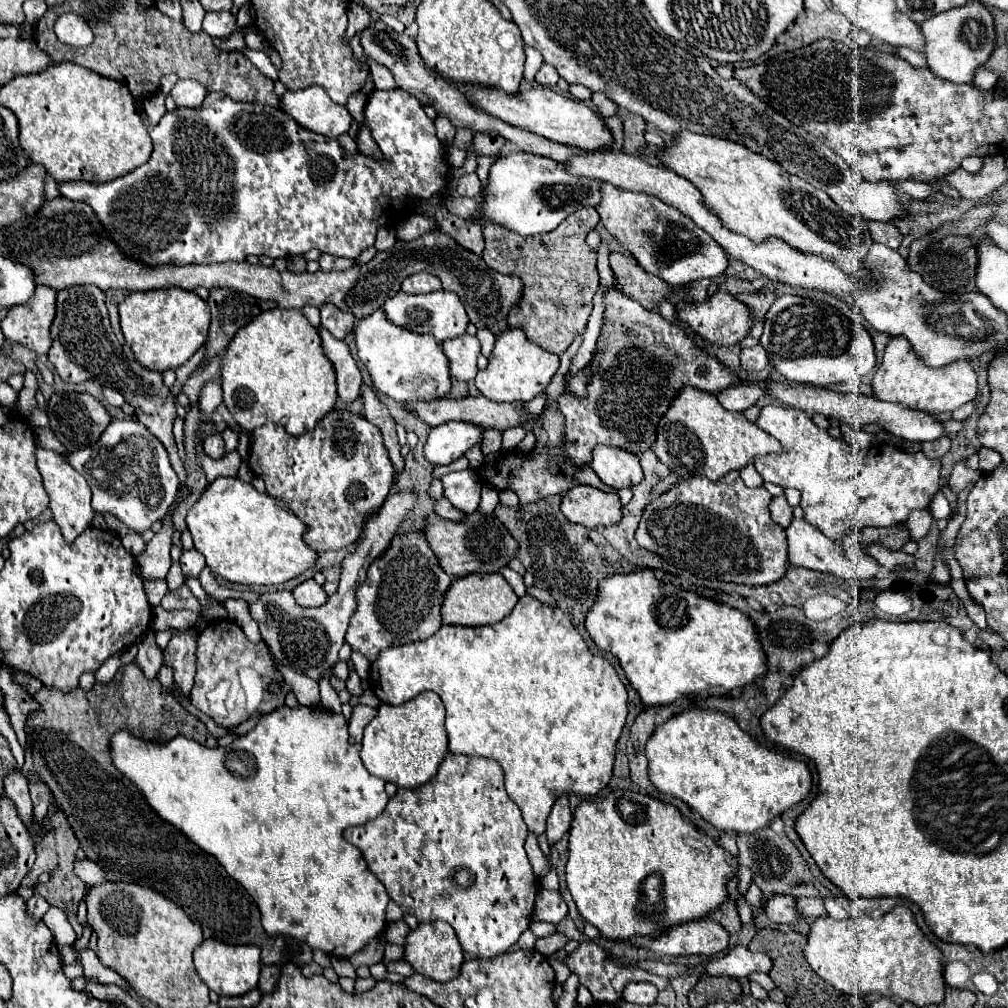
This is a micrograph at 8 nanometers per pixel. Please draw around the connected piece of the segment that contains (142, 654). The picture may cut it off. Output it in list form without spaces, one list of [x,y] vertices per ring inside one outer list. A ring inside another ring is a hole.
[[[146,631],[144,637],[138,641],[138,657],[140,667],[146,677],[154,677],[162,667],[162,649],[154,641],[154,631]]]

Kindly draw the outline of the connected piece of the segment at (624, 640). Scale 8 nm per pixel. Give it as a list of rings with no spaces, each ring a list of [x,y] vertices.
[[[650,569],[606,577],[600,583],[596,605],[588,611],[586,631],[602,651],[612,653],[620,661],[626,679],[648,707],[672,705],[688,695],[728,695],[734,689],[752,685],[768,671],[764,651],[760,649],[760,637],[756,637],[756,625],[752,625],[746,613],[670,583],[660,583]]]

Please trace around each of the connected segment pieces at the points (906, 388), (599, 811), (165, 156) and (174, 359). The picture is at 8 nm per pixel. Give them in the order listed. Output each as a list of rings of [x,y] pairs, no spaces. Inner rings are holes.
[[[894,337],[886,345],[882,365],[874,373],[872,379],[874,395],[884,401],[896,401],[902,405],[908,405],[910,409],[918,409],[924,413],[950,413],[966,403],[970,403],[976,393],[976,371],[970,361],[952,361],[952,365],[944,365],[940,369],[932,369],[930,365],[924,365],[920,357],[916,357],[916,351],[904,337]]]
[[[618,789],[612,791],[606,797],[594,799],[594,801],[582,801],[572,817],[572,827],[570,827],[570,835],[568,835],[568,863],[566,863],[566,883],[568,889],[572,893],[572,899],[576,901],[576,907],[580,911],[580,915],[592,923],[596,929],[600,929],[600,933],[608,939],[630,939],[634,935],[646,935],[646,937],[656,937],[662,931],[666,931],[672,925],[684,923],[684,921],[692,921],[692,919],[700,919],[704,915],[708,915],[712,909],[718,909],[720,903],[726,899],[728,891],[726,891],[726,879],[734,877],[734,867],[730,867],[726,863],[726,851],[716,845],[716,841],[704,833],[698,833],[698,829],[692,823],[686,823],[680,815],[680,811],[674,805],[662,803],[646,793],[634,793],[630,789]],[[648,877],[658,877],[660,879],[660,887],[650,887]]]
[[[376,89],[368,98],[364,116],[384,155],[382,159],[348,153],[336,139],[300,127],[278,107],[238,103],[220,91],[208,93],[202,107],[176,107],[152,127],[154,151],[144,165],[102,185],[62,183],[60,193],[66,199],[88,203],[114,243],[146,265],[240,263],[248,255],[284,259],[304,255],[312,249],[334,257],[358,259],[364,249],[374,245],[378,229],[390,223],[396,209],[404,209],[412,199],[442,197],[450,189],[446,151],[436,137],[432,119],[424,113],[416,97],[404,93],[404,89]]]
[[[176,287],[130,293],[120,305],[120,325],[126,343],[134,351],[140,365],[152,371],[166,371],[184,365],[200,345],[206,343],[210,309],[194,291]]]

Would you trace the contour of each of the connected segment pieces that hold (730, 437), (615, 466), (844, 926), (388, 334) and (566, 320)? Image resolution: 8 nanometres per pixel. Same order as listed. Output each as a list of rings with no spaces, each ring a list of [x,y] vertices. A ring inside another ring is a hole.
[[[684,387],[680,395],[674,397],[672,407],[658,423],[656,429],[656,457],[678,473],[682,479],[704,475],[718,481],[732,469],[742,469],[754,461],[758,455],[780,453],[780,443],[764,433],[756,423],[750,423],[742,413],[726,411],[714,393],[704,393],[700,389]]]
[[[598,445],[592,451],[590,465],[596,471],[596,475],[612,489],[632,487],[642,481],[642,469],[640,469],[638,457],[634,453],[628,453],[616,447]]]
[[[894,907],[882,917],[874,919],[868,915],[848,917],[844,921],[834,921],[830,917],[818,917],[808,933],[808,943],[804,949],[810,967],[828,983],[832,983],[842,993],[880,993],[884,997],[912,1001],[914,1005],[932,1005],[944,1001],[946,981],[942,973],[942,955],[934,943],[920,931],[914,915],[908,907]]]
[[[382,309],[362,317],[354,325],[358,357],[372,377],[374,389],[400,401],[434,401],[450,391],[448,359],[432,335],[418,335],[388,321]]]
[[[584,207],[566,217],[552,233],[538,233],[536,237],[520,237],[508,233],[500,225],[486,225],[486,247],[482,259],[490,269],[520,277],[524,283],[524,299],[520,299],[508,313],[508,327],[522,329],[532,343],[550,353],[562,355],[574,337],[586,329],[592,311],[592,297],[598,289],[596,253],[586,243],[586,233],[598,225],[600,217],[594,207]]]

